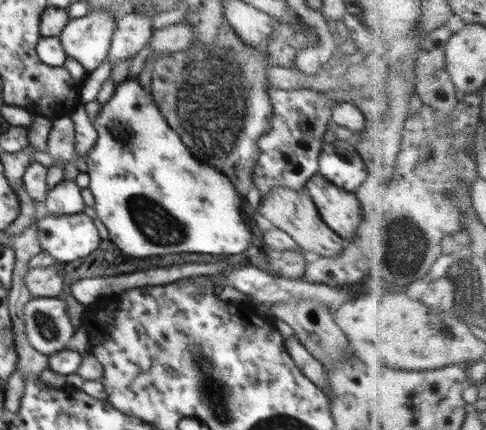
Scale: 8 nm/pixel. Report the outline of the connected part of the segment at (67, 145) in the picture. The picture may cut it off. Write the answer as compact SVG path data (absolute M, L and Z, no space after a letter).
M63 116L52 122L52 128L47 140L47 150L35 153L33 161L49 167L53 162L76 161L83 173L88 172L88 167L83 158L75 152L74 121L70 116Z

